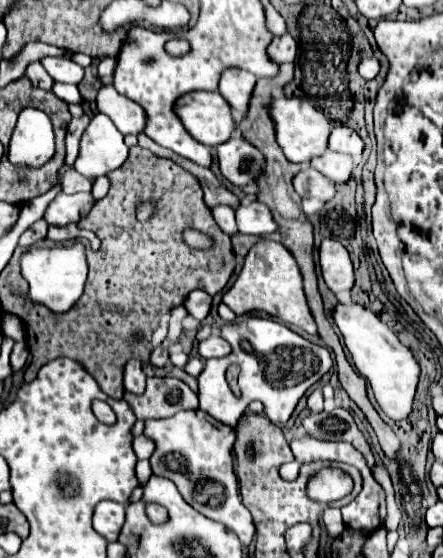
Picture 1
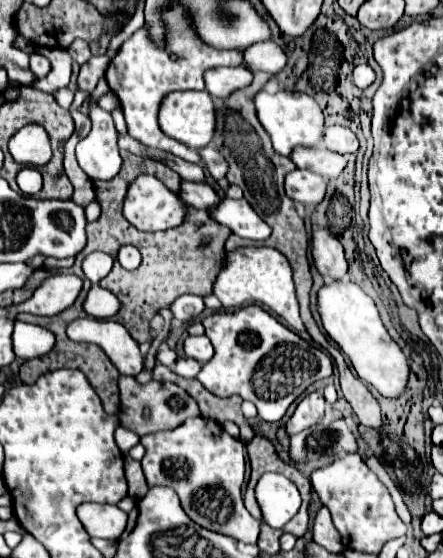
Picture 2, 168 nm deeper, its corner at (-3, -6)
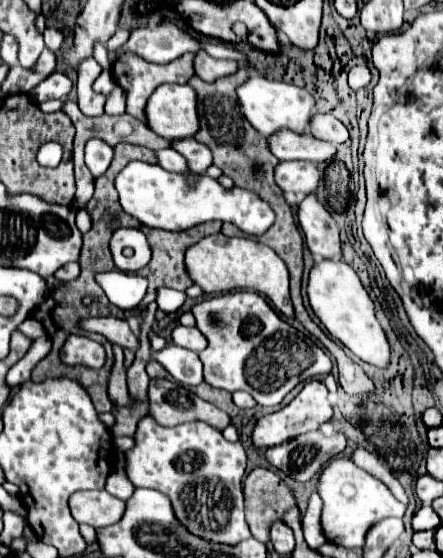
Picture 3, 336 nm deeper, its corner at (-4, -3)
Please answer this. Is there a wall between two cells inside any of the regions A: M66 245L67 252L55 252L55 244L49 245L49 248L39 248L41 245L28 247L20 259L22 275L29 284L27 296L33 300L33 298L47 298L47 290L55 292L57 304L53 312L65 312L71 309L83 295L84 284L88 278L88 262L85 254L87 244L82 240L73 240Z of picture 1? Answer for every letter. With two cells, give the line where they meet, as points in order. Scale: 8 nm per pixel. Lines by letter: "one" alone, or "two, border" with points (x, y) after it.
A: one

